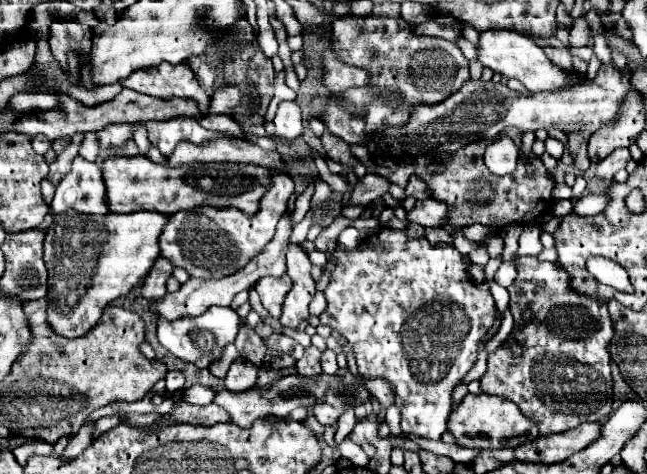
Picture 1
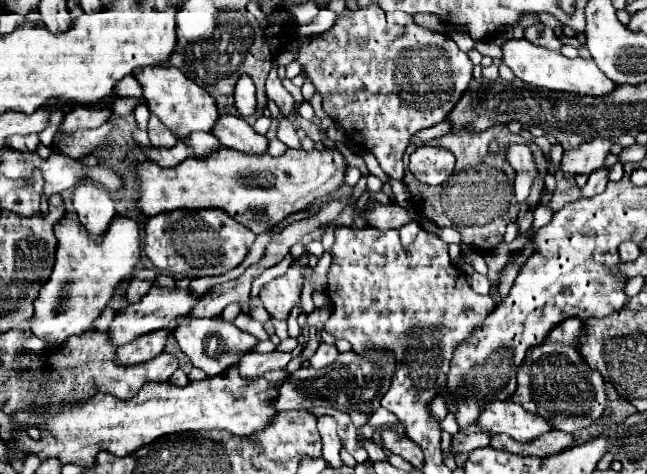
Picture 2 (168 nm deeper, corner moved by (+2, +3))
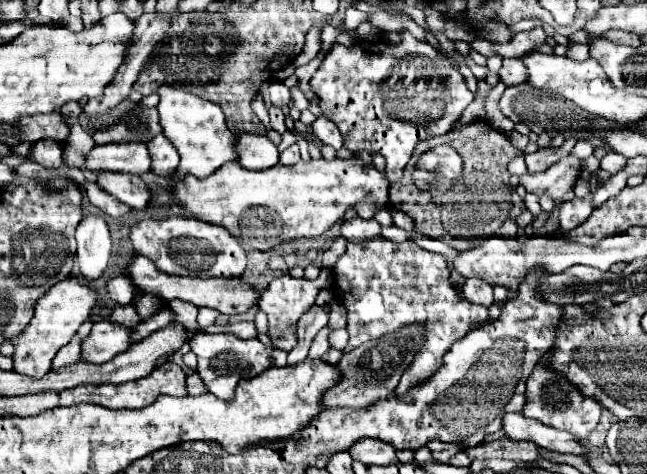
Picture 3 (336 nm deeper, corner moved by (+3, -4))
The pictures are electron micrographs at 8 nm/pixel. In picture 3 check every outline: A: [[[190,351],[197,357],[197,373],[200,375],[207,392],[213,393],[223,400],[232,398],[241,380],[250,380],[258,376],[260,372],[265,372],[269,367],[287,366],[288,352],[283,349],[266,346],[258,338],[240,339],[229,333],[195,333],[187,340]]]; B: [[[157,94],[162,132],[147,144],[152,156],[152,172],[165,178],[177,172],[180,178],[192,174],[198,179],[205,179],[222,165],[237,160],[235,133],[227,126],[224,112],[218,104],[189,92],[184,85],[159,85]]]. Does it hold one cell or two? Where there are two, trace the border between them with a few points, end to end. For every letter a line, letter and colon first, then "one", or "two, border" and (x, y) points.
A: one
B: two, border (162, 131), (177, 152), (178, 164), (176, 171)

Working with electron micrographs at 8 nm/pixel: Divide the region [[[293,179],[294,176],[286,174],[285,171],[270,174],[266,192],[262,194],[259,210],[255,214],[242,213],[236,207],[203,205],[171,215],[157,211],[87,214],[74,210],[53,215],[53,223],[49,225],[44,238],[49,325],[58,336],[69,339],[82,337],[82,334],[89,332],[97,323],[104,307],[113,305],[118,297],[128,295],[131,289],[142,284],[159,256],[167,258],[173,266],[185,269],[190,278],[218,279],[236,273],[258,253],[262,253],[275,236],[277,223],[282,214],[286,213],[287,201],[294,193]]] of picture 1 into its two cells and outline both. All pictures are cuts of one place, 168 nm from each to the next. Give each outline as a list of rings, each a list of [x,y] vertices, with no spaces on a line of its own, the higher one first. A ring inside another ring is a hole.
[[[285,171],[270,174],[266,192],[262,194],[259,201],[259,210],[255,214],[242,213],[236,207],[213,207],[209,205],[171,214],[168,223],[165,224],[165,228],[159,236],[160,256],[167,258],[170,263],[173,263],[173,266],[185,269],[190,278],[218,279],[236,273],[254,259],[258,253],[262,253],[265,246],[275,236],[277,223],[282,214],[286,213],[287,201],[294,193],[295,181],[293,179],[294,176],[286,174]]]
[[[70,210],[53,215],[53,223],[44,238],[44,262],[48,272],[48,322],[58,336],[69,339],[82,337],[97,323],[104,307],[113,305],[118,297],[128,295],[131,289],[142,284],[160,256],[159,236],[169,217],[171,215],[157,211],[87,214]]]

